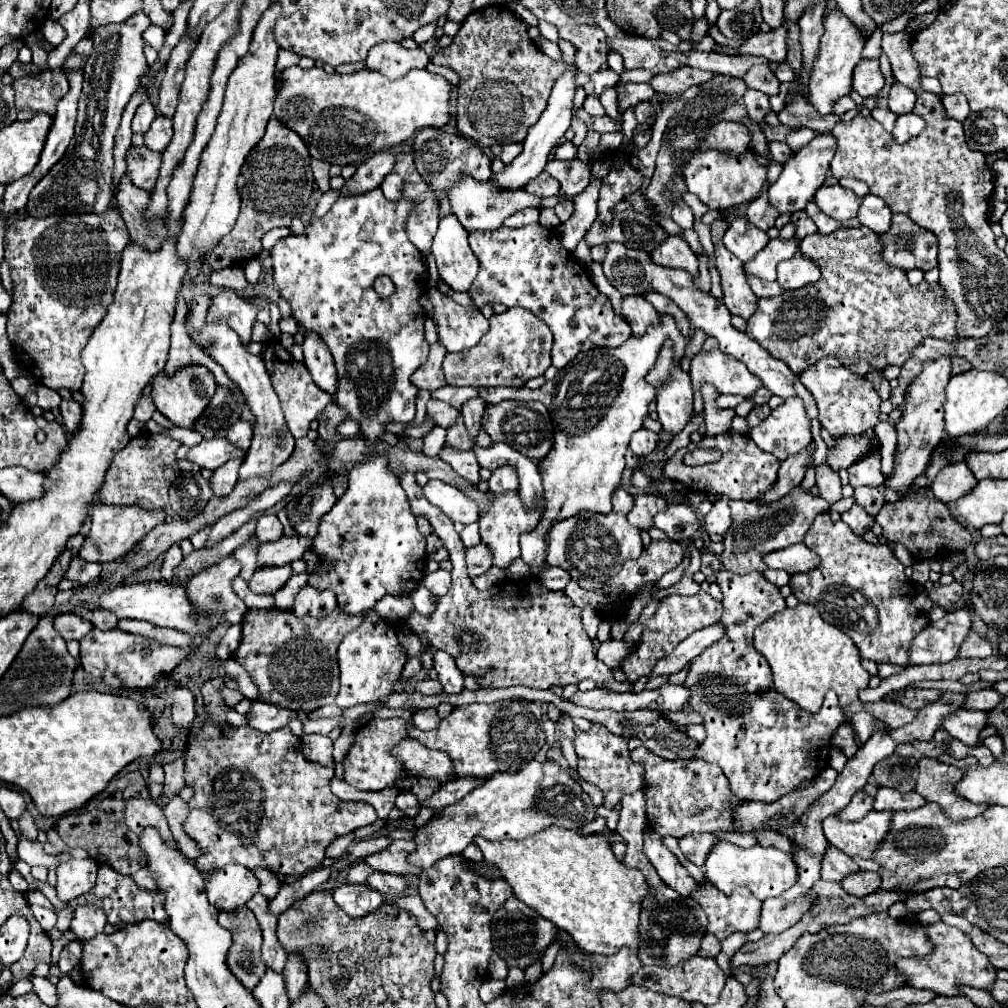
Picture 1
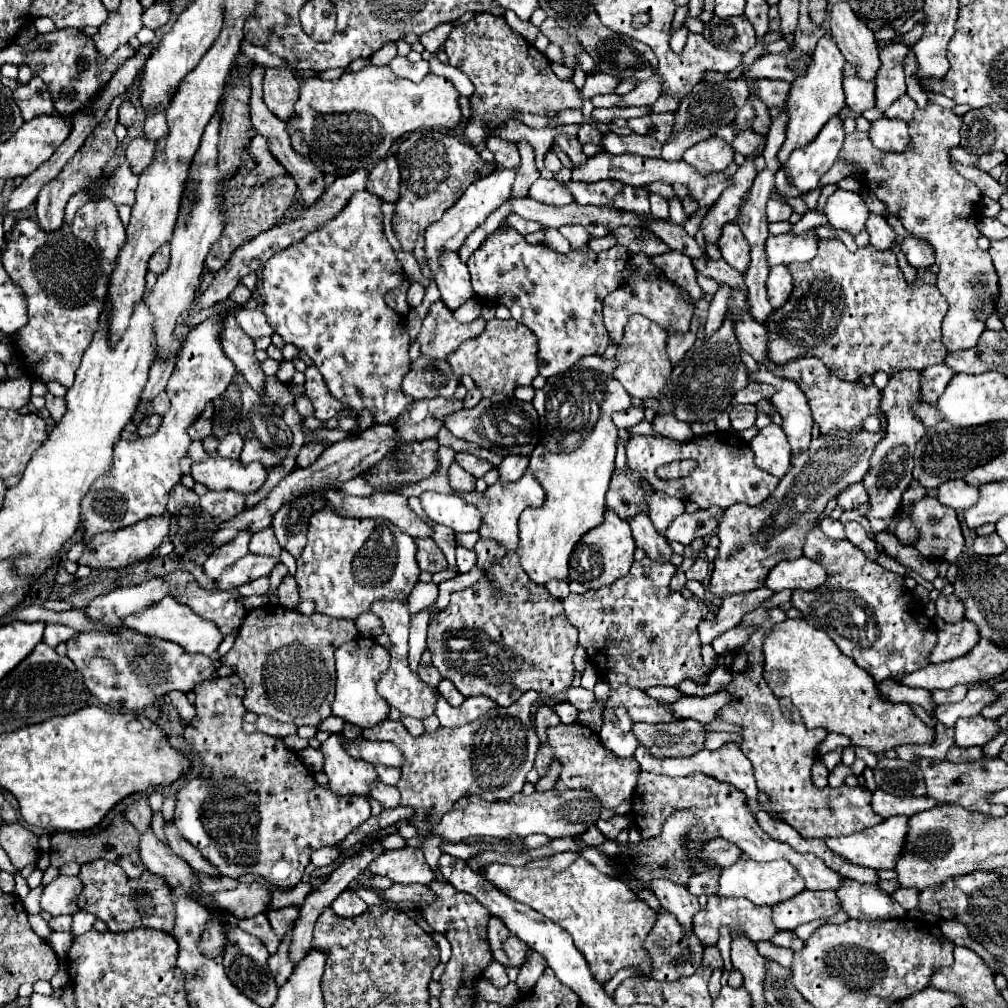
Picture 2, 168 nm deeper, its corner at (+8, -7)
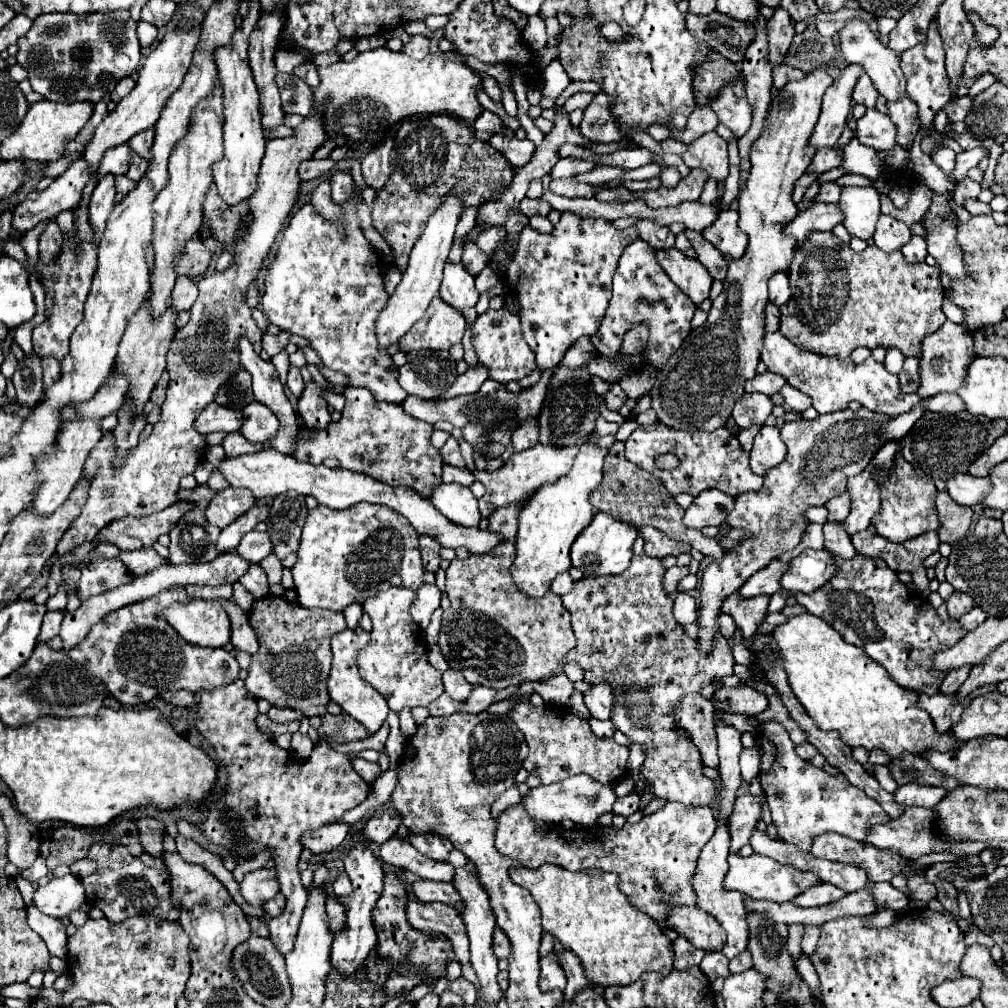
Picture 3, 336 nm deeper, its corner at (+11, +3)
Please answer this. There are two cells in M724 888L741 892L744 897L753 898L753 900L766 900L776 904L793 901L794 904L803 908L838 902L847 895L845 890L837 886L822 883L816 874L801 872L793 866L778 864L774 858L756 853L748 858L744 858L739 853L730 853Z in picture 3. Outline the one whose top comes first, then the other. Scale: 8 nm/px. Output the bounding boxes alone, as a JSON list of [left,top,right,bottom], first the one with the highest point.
[[724,853,822,904],[792,883,847,908]]

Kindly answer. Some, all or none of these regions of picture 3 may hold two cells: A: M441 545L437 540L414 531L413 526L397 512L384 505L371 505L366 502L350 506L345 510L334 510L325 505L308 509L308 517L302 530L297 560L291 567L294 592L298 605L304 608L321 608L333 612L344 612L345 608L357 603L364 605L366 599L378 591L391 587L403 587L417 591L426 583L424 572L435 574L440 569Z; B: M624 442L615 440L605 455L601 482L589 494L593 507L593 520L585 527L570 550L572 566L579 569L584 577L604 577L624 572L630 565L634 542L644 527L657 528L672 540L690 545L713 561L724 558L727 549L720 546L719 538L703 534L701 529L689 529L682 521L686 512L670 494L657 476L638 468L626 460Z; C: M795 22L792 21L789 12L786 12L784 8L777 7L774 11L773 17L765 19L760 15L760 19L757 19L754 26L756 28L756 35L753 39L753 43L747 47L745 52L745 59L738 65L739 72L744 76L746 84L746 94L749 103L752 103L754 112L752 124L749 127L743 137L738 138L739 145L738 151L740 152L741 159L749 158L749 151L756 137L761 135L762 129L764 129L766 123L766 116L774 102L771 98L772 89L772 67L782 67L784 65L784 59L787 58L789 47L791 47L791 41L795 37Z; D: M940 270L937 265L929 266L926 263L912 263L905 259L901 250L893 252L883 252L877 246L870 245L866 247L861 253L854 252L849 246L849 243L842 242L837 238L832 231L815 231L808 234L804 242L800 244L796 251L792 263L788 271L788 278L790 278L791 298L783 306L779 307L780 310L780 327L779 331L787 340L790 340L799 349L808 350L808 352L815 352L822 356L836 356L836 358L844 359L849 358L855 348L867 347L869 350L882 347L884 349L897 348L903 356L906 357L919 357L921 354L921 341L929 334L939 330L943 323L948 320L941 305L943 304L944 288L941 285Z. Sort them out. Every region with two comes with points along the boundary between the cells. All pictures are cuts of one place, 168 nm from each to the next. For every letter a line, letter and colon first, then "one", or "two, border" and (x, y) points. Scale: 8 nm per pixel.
A: two, border (419, 534), (419, 552), (423, 567), (426, 570)
B: two, border (594, 513), (602, 511), (615, 519), (634, 526), (639, 531)
C: two, border (766, 20), (764, 27), (765, 39), (767, 41), (766, 58), (772, 66)
D: one

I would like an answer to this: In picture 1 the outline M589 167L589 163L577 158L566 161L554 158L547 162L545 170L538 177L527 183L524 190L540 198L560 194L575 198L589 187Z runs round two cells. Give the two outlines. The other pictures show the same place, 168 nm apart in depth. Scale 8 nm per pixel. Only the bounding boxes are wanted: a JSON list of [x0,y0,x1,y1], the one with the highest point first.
[[545,158,589,198],[524,170,561,198]]

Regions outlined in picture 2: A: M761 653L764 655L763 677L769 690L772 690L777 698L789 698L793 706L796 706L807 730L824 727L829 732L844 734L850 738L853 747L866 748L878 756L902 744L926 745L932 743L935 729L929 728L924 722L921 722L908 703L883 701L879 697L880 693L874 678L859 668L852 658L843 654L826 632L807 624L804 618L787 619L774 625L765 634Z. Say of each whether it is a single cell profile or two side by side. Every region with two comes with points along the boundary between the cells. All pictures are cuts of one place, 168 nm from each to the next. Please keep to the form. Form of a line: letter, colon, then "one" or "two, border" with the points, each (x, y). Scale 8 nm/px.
A: one

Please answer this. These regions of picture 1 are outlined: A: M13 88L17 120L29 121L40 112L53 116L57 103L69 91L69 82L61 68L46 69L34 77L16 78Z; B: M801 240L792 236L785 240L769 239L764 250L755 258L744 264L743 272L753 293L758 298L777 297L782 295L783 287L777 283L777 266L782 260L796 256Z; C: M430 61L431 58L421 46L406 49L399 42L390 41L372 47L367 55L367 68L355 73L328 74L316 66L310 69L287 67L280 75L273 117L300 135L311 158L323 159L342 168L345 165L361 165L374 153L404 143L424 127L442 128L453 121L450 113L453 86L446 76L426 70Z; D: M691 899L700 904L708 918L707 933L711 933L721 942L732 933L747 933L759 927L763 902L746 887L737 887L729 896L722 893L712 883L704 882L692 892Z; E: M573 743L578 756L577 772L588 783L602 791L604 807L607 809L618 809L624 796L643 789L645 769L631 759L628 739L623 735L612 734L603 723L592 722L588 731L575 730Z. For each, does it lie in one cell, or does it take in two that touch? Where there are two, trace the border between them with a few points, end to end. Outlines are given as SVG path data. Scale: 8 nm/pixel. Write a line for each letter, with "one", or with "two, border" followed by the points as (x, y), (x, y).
A: one
B: two, border (746, 275), (754, 274), (761, 279), (775, 281)
C: two, border (367, 69), (378, 70), (386, 77), (393, 79), (404, 76), (412, 68), (425, 69)
D: one
E: one

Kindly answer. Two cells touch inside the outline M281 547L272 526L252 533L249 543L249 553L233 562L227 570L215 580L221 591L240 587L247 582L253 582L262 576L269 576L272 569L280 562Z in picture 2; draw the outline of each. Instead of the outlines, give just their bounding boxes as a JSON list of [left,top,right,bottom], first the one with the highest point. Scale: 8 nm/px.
[[249,525,281,557],[215,553,280,591]]

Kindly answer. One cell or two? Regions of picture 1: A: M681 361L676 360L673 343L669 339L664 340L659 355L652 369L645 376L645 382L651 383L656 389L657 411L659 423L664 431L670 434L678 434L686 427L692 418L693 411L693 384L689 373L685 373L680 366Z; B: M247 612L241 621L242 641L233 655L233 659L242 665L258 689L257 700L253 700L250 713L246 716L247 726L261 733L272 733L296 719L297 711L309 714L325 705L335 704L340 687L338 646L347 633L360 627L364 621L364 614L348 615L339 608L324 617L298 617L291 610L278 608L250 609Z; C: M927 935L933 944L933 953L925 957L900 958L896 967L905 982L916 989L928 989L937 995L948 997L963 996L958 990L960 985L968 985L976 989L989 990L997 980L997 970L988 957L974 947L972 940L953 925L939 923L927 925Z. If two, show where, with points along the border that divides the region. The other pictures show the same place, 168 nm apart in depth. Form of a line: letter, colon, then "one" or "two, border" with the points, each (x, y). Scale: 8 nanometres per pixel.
A: one
B: two, border (257, 700), (284, 706), (295, 712)
C: one

